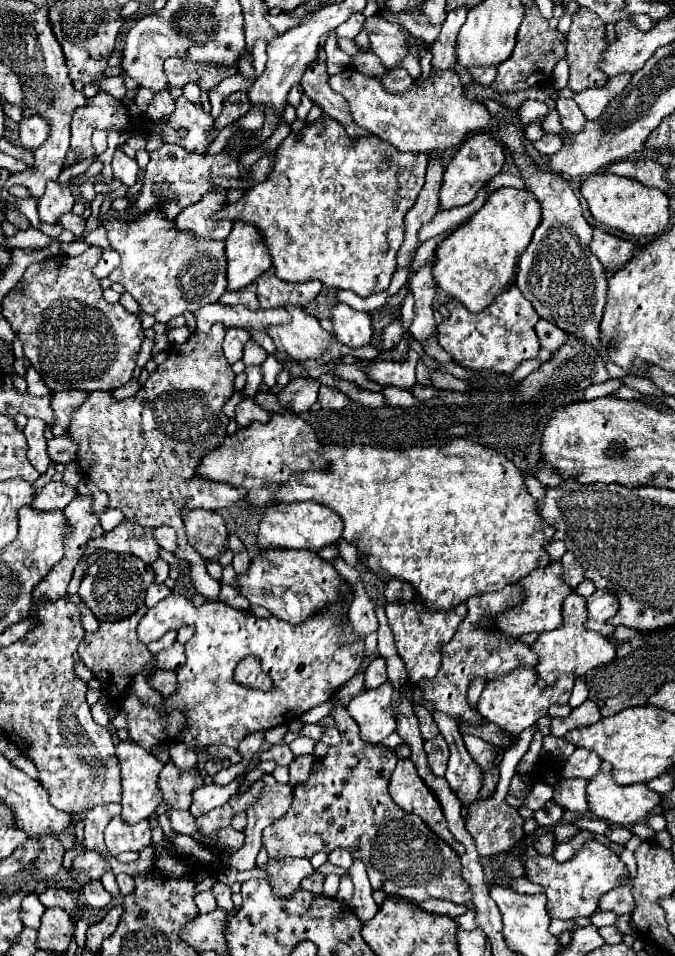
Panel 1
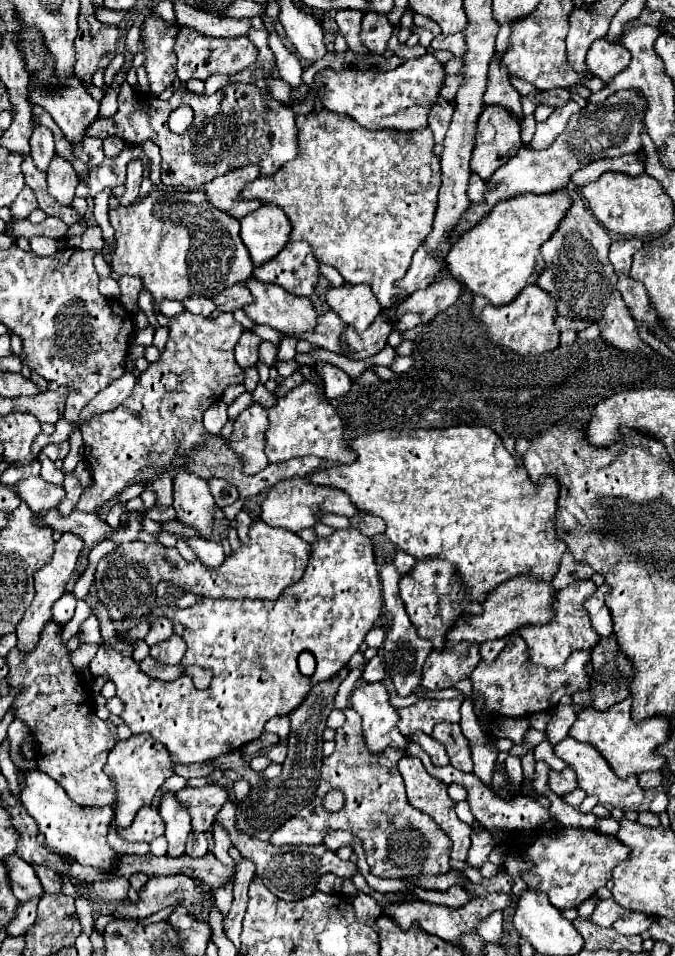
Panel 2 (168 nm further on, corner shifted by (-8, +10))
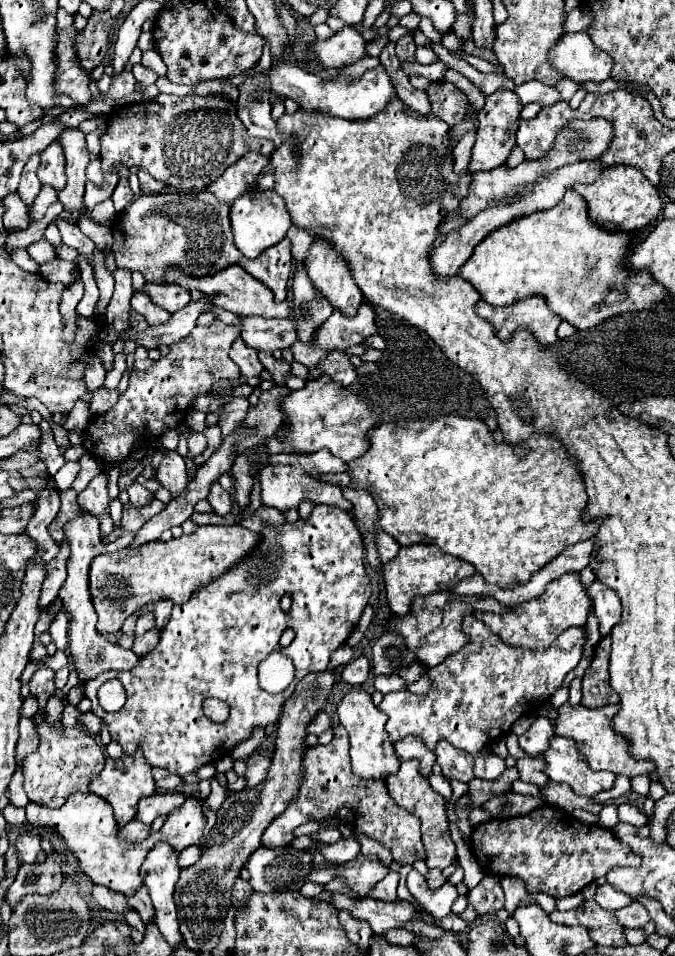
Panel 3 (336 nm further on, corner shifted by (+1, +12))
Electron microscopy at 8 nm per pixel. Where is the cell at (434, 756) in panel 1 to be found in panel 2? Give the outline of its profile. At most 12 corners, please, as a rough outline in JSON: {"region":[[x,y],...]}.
{"region":[[415,732],[409,740],[431,756],[435,766],[447,766],[449,756],[441,742]]}

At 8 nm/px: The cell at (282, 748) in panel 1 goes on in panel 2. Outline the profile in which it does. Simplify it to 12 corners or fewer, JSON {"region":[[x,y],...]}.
{"region":[[271,746],[267,758],[273,764],[283,764],[287,746]]}

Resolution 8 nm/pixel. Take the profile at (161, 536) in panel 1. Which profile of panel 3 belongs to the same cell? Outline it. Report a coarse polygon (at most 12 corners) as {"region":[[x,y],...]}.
{"region":[[134,482],[128,488],[130,502],[140,508],[154,500],[154,494]]}

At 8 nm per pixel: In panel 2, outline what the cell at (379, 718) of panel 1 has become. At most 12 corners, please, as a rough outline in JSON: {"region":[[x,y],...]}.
{"region":[[381,682],[353,688],[371,754],[391,746],[407,756],[407,738]]}

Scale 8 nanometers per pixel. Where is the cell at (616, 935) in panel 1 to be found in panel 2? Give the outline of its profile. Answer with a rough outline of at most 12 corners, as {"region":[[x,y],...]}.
{"region":[[643,912],[619,918],[613,928],[619,934],[641,934],[655,918]]}

